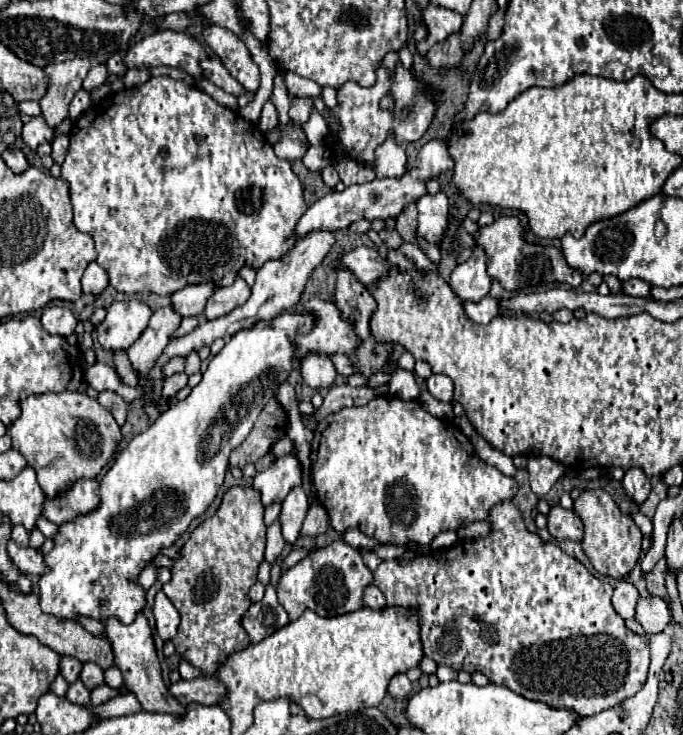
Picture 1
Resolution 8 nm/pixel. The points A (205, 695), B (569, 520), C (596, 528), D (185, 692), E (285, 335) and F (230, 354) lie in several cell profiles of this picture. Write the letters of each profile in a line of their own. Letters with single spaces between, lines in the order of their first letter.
A D
B
C
E F

